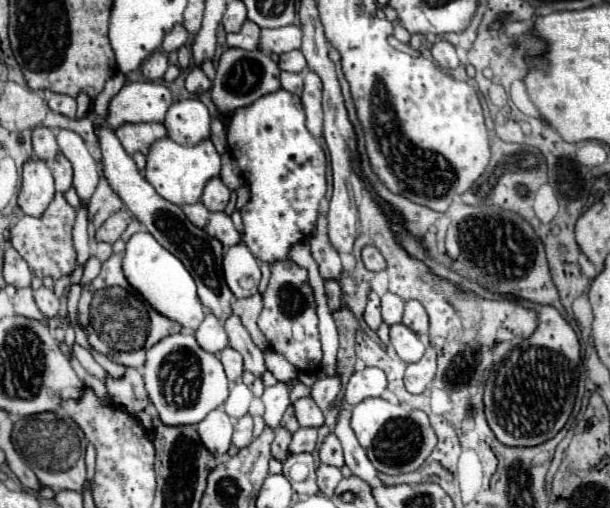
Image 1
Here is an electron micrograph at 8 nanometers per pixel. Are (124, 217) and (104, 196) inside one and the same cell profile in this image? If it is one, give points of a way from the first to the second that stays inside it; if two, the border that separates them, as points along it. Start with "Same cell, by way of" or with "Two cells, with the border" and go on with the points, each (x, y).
Two cells, with the border (96, 242), (95, 234), (104, 224), (104, 221), (109, 216), (112, 216), (112, 213), (118, 212), (120, 209), (126, 209)

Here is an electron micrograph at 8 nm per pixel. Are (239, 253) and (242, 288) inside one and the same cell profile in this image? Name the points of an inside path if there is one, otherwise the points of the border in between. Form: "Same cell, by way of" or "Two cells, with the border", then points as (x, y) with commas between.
Same cell, by way of (232, 283), (240, 290)

